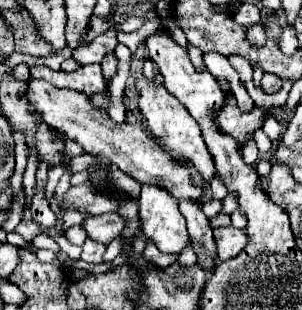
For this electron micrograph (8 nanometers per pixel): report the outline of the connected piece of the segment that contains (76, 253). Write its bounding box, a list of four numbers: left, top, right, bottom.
[46,225,82,260]

